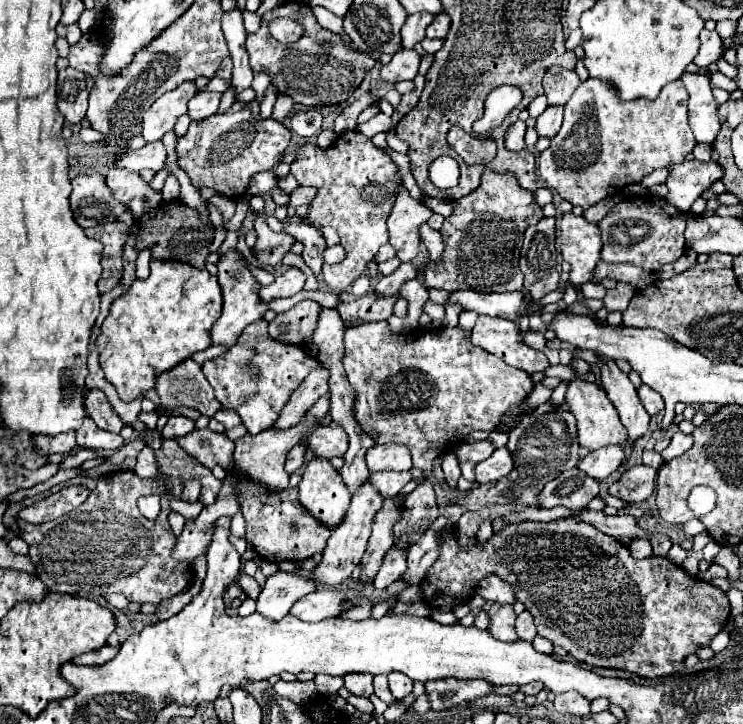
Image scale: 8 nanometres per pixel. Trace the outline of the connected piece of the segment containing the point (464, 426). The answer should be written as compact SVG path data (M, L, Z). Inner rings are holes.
M373 322L373 324L363 324L363 326L357 326L357 328L351 328L345 332L345 358L343 358L343 366L347 370L347 378L349 378L349 384L353 386L355 390L355 406L353 406L353 414L355 414L355 420L357 424L361 426L363 432L371 432L371 438L377 442L377 444L403 444L409 448L411 452L411 458L413 458L413 466L423 470L423 476L425 478L431 478L431 462L445 454L445 450L455 450L457 444L461 444L461 440L473 432L473 430L495 430L495 426L499 424L499 420L503 418L503 414L517 402L521 402L523 398L527 398L531 394L531 390L535 388L535 382L531 378L531 374L527 374L525 370L519 370L519 368L513 368L513 366L507 366L503 360L495 358L493 354L485 352L483 348L479 346L473 346L471 344L471 332L465 332L463 328L441 328L441 330L435 330L435 332L425 332L425 334L417 334L413 340L411 340L411 334L409 336L401 336L401 334L393 334L393 332L383 332L383 322Z

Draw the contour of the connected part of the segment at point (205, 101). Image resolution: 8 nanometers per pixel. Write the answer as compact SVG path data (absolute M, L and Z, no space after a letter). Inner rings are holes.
M199 92L189 100L189 116L191 120L203 120L217 112L221 102L221 92Z

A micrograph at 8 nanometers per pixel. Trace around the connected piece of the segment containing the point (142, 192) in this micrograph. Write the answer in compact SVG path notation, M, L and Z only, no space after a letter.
M111 168L105 180L115 200L127 206L133 212L135 220L139 220L145 214L145 210L151 210L161 202L161 192L149 188L149 184L145 184L137 172Z

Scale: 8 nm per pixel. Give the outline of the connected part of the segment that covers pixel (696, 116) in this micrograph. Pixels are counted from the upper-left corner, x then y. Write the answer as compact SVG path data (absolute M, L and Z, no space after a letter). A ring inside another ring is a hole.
M683 72L681 82L689 92L689 126L697 142L711 144L719 134L717 104L711 94L709 76L701 72Z

